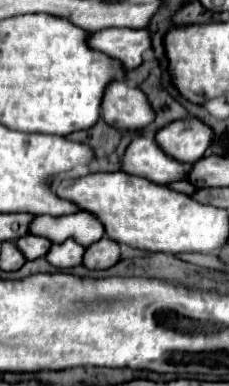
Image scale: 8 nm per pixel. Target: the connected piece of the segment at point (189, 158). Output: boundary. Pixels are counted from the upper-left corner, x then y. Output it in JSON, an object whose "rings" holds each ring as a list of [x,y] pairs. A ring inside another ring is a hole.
{"rings":[[[187,119],[167,123],[157,131],[155,139],[165,147],[165,151],[169,151],[169,155],[173,155],[173,159],[181,159],[191,165],[201,159],[205,149],[211,145],[213,131],[199,119]]]}

